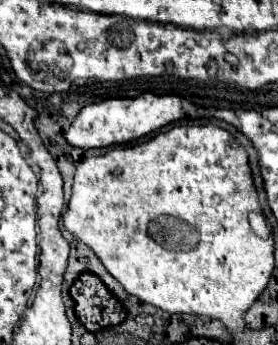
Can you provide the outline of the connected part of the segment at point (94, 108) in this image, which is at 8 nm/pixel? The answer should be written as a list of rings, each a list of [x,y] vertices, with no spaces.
[[[143,93],[139,97],[125,99],[105,99],[101,103],[91,103],[79,111],[71,127],[65,131],[65,139],[73,147],[109,147],[115,143],[129,143],[133,139],[145,137],[147,133],[161,129],[173,121],[183,119],[183,101],[177,95],[153,95]]]

